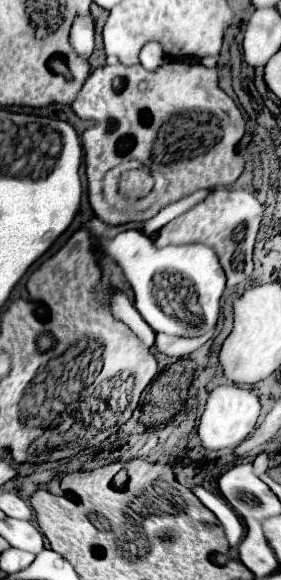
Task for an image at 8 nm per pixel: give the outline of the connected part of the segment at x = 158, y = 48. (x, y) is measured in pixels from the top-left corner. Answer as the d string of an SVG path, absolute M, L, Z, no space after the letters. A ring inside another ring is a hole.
M156 41L146 43L140 51L140 63L148 69L148 71L156 71L158 67L162 67L164 63L170 63L172 57L168 57L162 49L162 45L158 45Z

